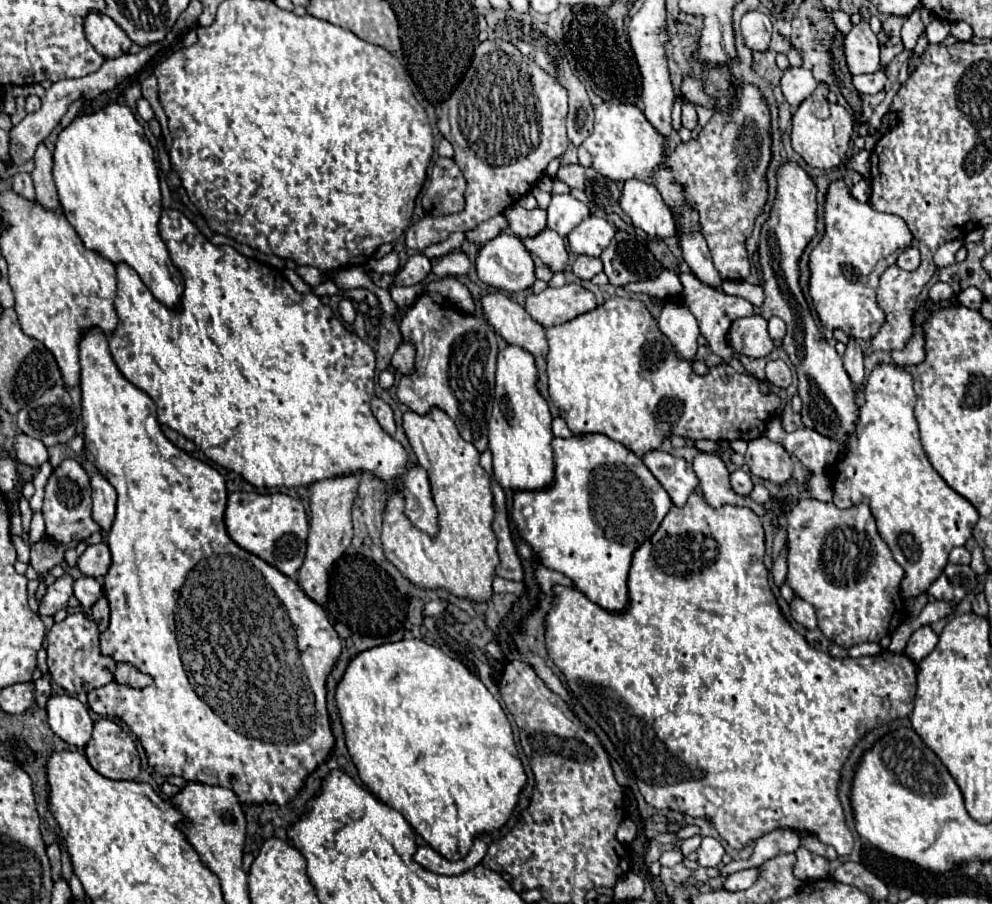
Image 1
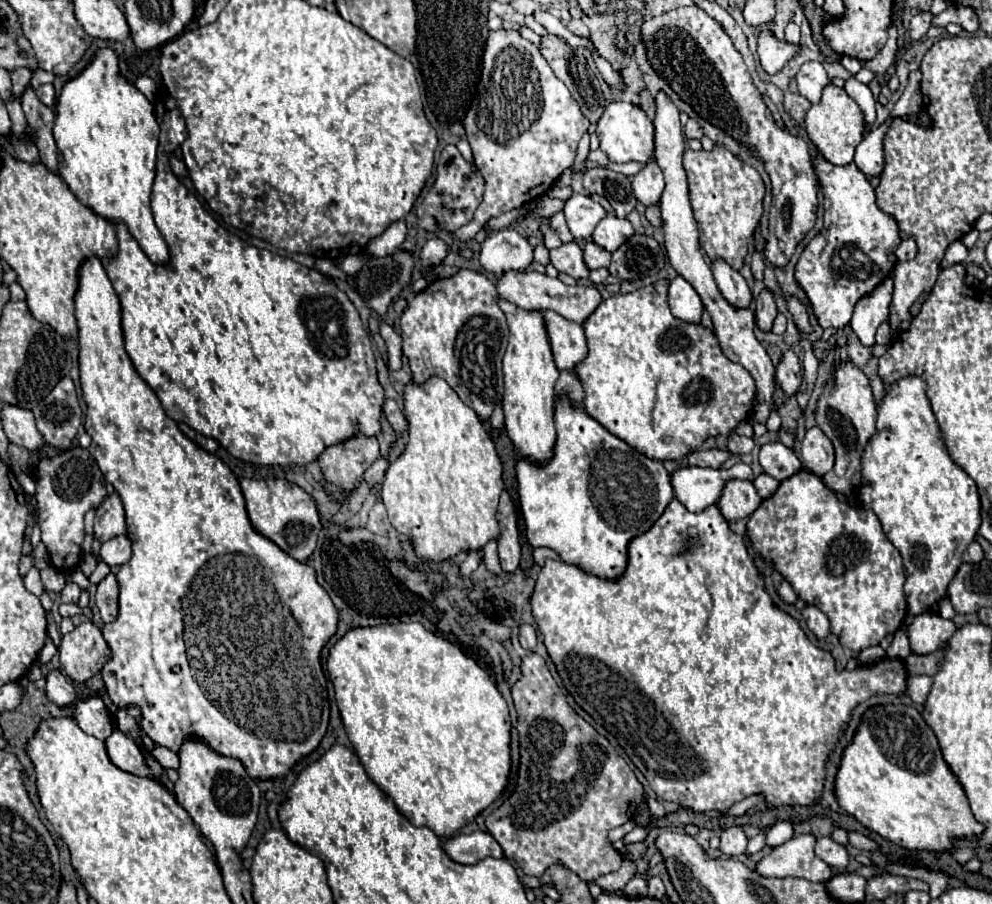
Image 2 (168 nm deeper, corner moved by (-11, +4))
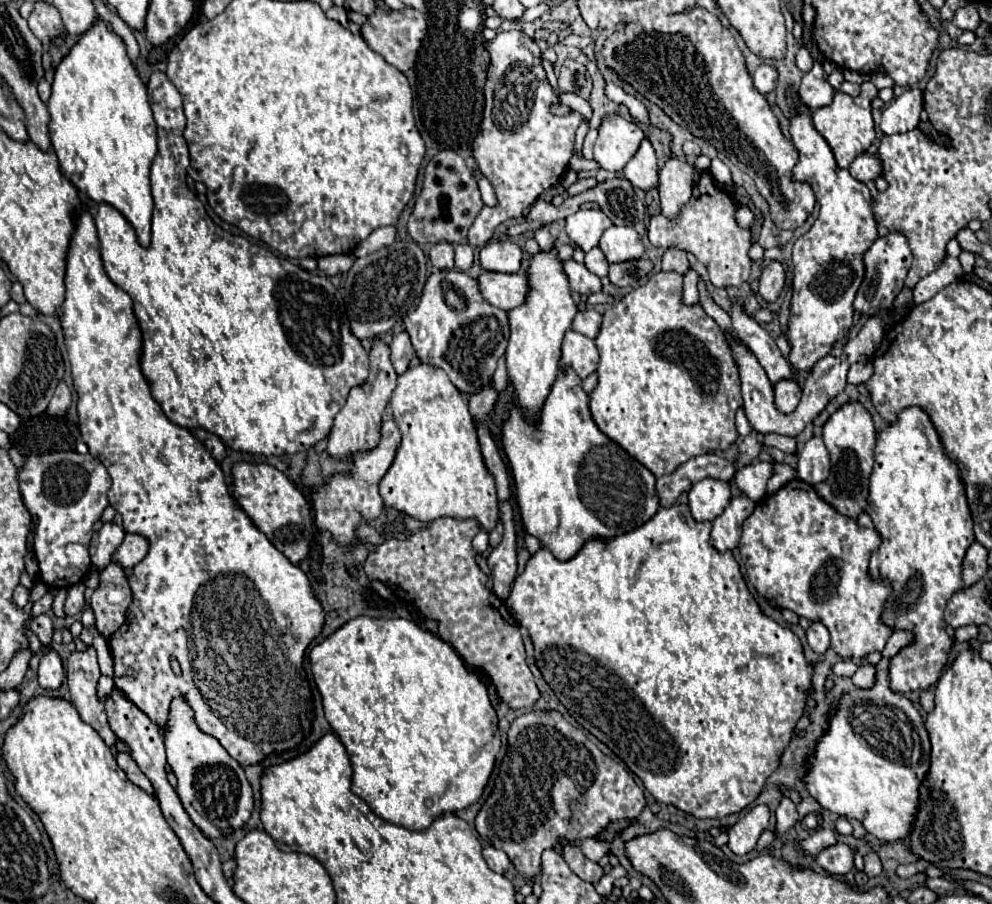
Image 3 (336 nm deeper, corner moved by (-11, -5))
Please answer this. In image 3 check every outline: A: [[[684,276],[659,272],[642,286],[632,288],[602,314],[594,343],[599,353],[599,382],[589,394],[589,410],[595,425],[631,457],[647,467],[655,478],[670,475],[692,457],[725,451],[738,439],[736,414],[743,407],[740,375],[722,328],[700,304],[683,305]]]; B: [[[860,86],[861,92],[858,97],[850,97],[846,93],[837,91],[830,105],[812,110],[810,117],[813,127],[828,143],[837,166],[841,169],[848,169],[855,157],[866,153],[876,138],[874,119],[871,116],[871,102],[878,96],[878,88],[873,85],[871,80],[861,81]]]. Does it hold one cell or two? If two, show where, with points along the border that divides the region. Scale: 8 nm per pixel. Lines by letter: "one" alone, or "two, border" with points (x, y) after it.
A: one
B: one

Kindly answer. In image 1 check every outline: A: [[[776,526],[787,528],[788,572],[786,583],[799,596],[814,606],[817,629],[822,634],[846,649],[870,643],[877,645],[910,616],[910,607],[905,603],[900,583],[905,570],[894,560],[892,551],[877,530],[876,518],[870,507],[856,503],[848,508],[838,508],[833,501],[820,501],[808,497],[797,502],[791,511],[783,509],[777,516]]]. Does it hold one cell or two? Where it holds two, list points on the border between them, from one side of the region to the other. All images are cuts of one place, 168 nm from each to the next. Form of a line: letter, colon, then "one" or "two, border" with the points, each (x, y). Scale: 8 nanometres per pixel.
A: one

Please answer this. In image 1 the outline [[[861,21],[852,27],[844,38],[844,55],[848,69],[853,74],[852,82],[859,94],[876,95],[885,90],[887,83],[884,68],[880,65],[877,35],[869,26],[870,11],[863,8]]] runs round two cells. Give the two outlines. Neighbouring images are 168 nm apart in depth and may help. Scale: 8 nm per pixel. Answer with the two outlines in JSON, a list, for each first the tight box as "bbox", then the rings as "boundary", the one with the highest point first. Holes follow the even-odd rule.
[{"bbox":[844,8,884,75],"boundary":[[[863,8],[861,21],[852,27],[844,38],[844,55],[848,69],[853,75],[874,74],[884,68],[880,65],[880,51],[877,35],[869,26],[870,11]]]},{"bbox":[852,70,887,95],"boundary":[[[883,70],[881,72],[875,72],[874,74],[853,75],[852,82],[859,94],[876,95],[878,92],[885,90],[884,87],[887,83],[886,77],[887,74]]]}]

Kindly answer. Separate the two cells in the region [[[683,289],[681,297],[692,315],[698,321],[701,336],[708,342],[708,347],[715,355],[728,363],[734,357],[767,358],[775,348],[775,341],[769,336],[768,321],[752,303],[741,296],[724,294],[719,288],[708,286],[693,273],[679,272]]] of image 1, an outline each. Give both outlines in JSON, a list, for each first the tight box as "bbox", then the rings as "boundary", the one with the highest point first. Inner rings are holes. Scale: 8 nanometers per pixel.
[{"bbox":[679,272,756,363],"boundary":[[[679,272],[680,283],[682,283],[683,289],[681,297],[688,309],[691,309],[692,315],[698,321],[699,331],[701,336],[704,336],[708,342],[708,347],[715,355],[721,357],[726,363],[735,357],[733,350],[729,349],[727,343],[725,343],[725,335],[732,321],[737,318],[753,316],[756,313],[755,306],[748,302],[741,296],[733,296],[724,294],[719,288],[708,286],[694,276],[693,273],[686,274]]]},{"bbox":[725,311,775,358],"boundary":[[[756,311],[753,316],[732,321],[725,343],[733,350],[735,357],[767,358],[775,348],[775,341],[769,336],[768,321]]]}]

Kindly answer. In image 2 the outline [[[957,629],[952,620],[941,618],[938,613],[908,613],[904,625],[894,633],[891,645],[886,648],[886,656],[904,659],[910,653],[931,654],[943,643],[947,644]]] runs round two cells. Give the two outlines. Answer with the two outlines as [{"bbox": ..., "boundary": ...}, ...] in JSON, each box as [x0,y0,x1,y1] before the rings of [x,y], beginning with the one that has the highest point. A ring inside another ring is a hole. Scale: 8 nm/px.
[{"bbox":[903,613,958,654],"boundary":[[[938,613],[910,614],[903,625],[906,629],[909,647],[914,654],[931,654],[955,634],[958,627],[952,620],[941,618]]]},{"bbox":[886,626,912,659],"boundary":[[[904,626],[900,627],[900,630],[894,633],[893,641],[891,641],[891,645],[886,648],[886,651],[886,656],[891,657],[891,659],[904,659],[912,653]]]}]

